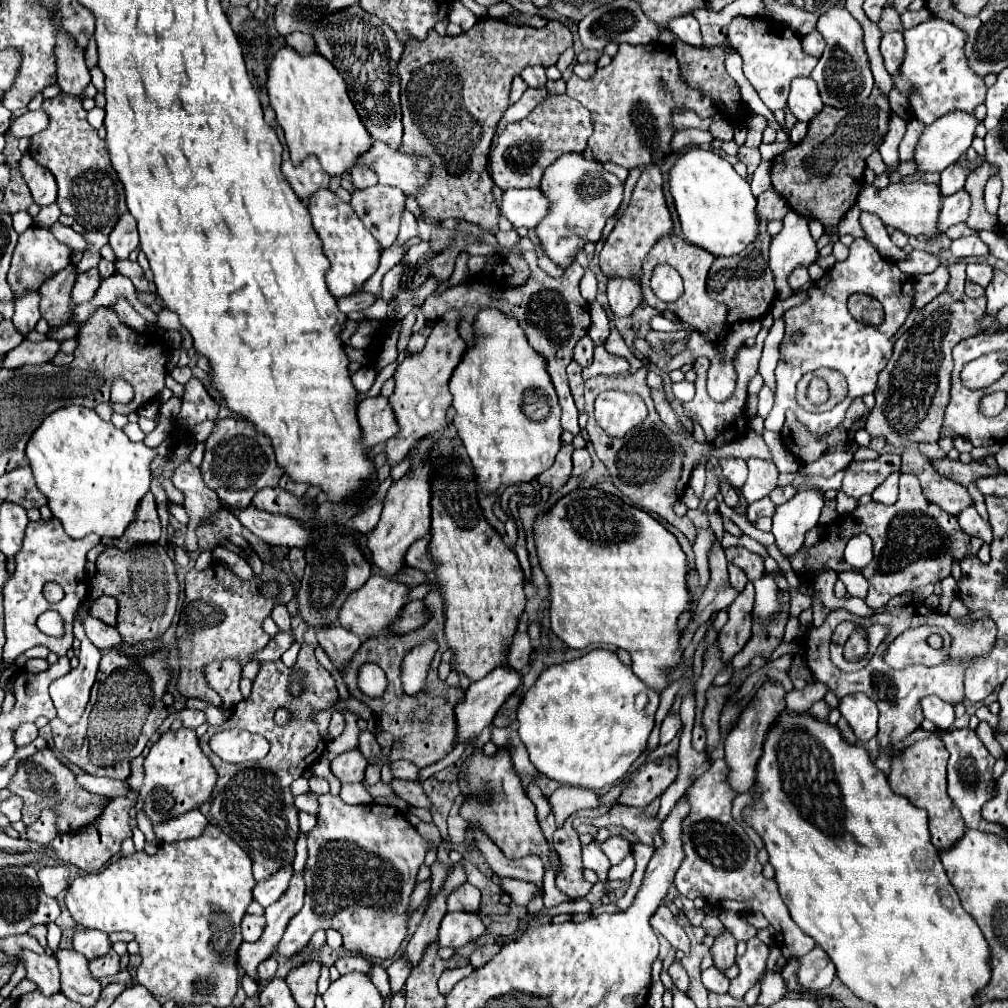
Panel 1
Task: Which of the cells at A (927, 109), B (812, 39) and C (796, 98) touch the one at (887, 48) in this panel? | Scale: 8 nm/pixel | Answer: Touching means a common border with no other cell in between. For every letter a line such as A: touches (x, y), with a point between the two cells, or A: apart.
A: touches (904, 55)
B: apart
C: apart

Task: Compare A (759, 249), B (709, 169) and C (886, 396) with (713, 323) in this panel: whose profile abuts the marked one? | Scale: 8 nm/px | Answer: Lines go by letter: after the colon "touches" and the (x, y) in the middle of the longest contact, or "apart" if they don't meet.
A: touches (713, 298)
B: touches (700, 247)
C: apart

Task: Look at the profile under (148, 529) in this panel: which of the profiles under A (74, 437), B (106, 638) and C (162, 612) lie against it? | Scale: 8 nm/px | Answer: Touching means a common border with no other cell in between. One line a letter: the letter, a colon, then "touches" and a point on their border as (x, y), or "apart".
A: touches (135, 518)
B: apart
C: touches (132, 547)

